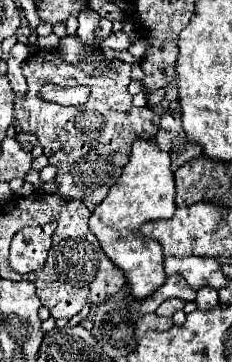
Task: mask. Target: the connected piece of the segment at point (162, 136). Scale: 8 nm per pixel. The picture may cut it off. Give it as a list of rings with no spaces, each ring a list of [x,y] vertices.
[[[166,113],[160,119],[160,129],[156,133],[156,145],[170,153],[172,157],[172,171],[182,167],[186,161],[202,155],[202,147],[198,143],[192,143],[184,129],[182,119],[178,113]]]

